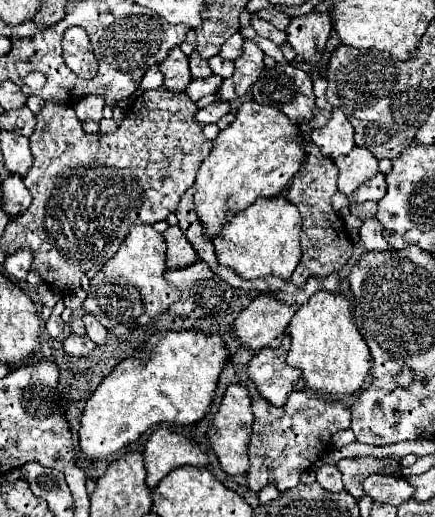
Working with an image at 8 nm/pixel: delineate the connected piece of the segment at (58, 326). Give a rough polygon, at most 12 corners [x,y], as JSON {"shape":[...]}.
{"shape":[[62,301],[52,309],[46,321],[46,331],[50,337],[58,337],[64,329],[60,319]]}

